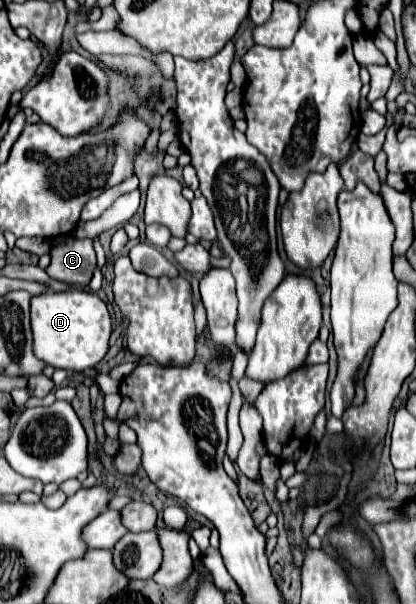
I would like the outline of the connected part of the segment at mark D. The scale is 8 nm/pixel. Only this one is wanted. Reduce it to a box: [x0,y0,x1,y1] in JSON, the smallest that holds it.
[31,290,113,372]

